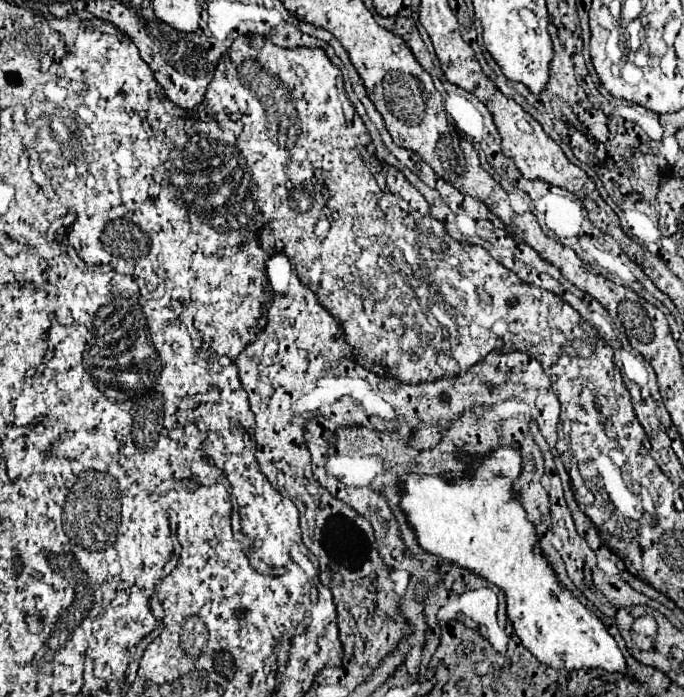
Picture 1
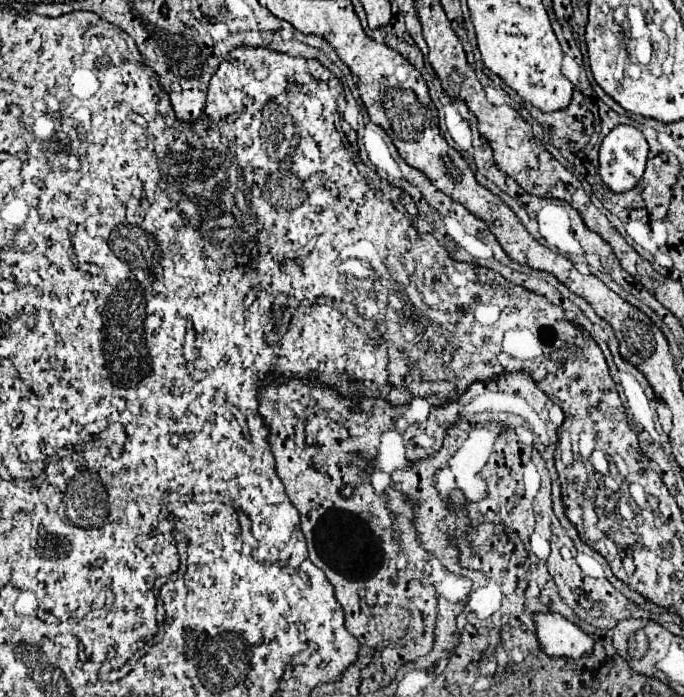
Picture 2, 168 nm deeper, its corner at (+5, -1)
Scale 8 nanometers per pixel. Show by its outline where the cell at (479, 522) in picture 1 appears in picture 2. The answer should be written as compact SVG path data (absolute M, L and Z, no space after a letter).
M536 612L532 616L536 638L544 654L552 658L582 658L594 650L594 640L574 622L558 612Z

